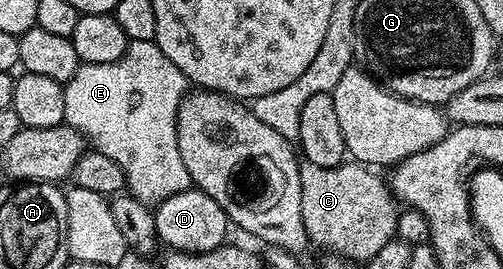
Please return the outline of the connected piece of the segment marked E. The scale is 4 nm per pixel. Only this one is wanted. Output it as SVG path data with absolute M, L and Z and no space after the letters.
M130 40L125 53L117 61L105 65L85 63L63 88L65 93L65 123L75 127L83 138L93 144L94 150L113 157L127 178L126 190L142 203L158 205L173 193L192 190L189 170L181 159L178 148L178 109L189 94L189 81L154 41Z

